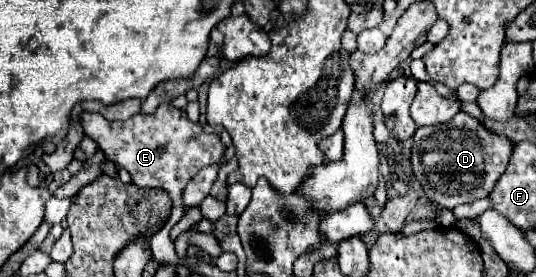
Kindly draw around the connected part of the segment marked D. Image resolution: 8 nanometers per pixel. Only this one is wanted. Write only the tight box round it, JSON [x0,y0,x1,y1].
[411,112,513,210]

